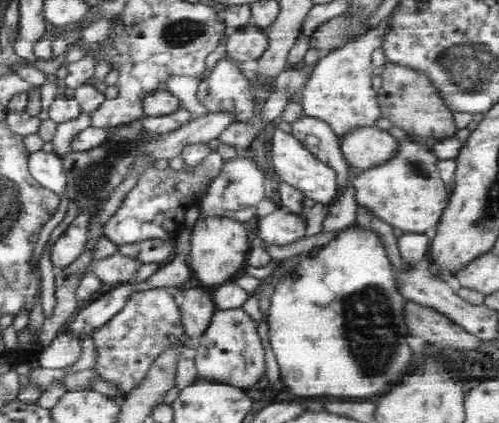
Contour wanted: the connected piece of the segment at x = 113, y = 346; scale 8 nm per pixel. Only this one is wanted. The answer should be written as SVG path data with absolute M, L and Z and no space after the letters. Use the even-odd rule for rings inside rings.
M158 287L157 289L142 289L131 296L131 299L125 304L125 307L101 329L95 331L92 340L98 352L96 364L92 367L101 378L111 383L116 383L118 389L124 395L115 395L119 403L125 399L126 394L133 391L145 379L147 372L152 368L153 362L168 350L177 341L186 337L185 329L182 325L182 311L175 297L171 295L167 288Z

